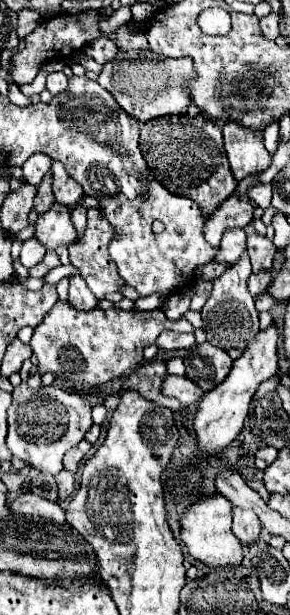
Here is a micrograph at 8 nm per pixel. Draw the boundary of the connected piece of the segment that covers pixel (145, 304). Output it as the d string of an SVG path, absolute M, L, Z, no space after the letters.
M151 295L151 297L145 297L145 299L137 299L131 309L149 311L149 309L155 309L155 307L161 307L161 305L163 305L163 299L159 295Z

